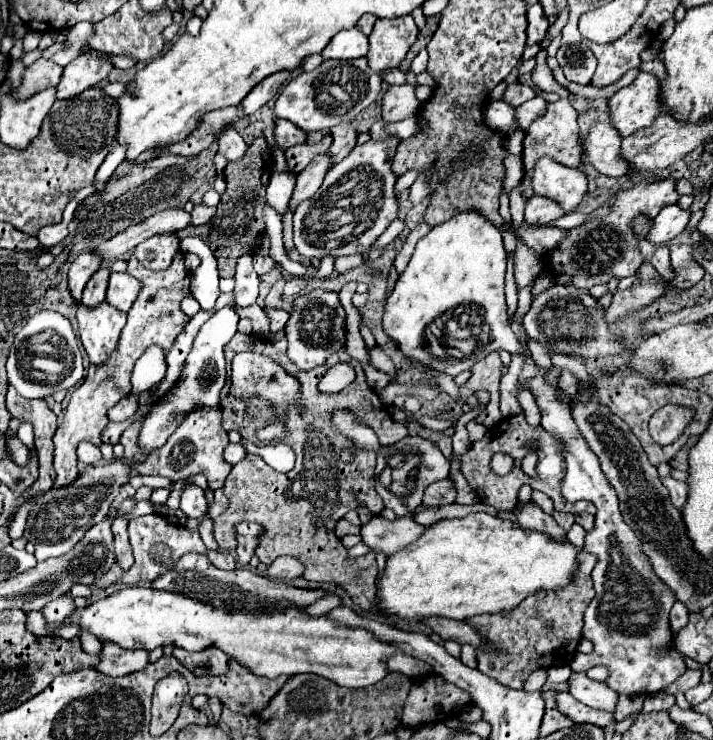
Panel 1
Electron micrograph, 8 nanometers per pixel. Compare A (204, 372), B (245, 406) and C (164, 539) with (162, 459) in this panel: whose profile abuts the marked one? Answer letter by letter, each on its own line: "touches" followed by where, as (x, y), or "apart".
A: touches (179, 423)
B: touches (222, 418)
C: apart

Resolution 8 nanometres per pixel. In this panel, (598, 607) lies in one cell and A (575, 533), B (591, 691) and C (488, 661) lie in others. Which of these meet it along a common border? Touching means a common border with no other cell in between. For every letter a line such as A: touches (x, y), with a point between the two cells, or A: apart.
A: touches (584, 539)
B: touches (611, 689)
C: touches (593, 586)

